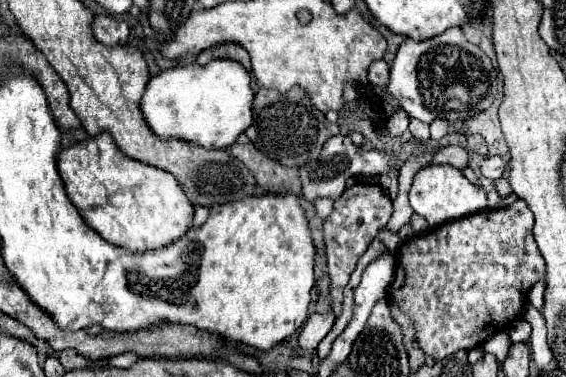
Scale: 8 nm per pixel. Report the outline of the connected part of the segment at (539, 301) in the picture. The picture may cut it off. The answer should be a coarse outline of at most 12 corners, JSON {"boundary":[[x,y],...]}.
{"boundary":[[537,281],[527,297],[533,307],[543,309],[545,283]]}

